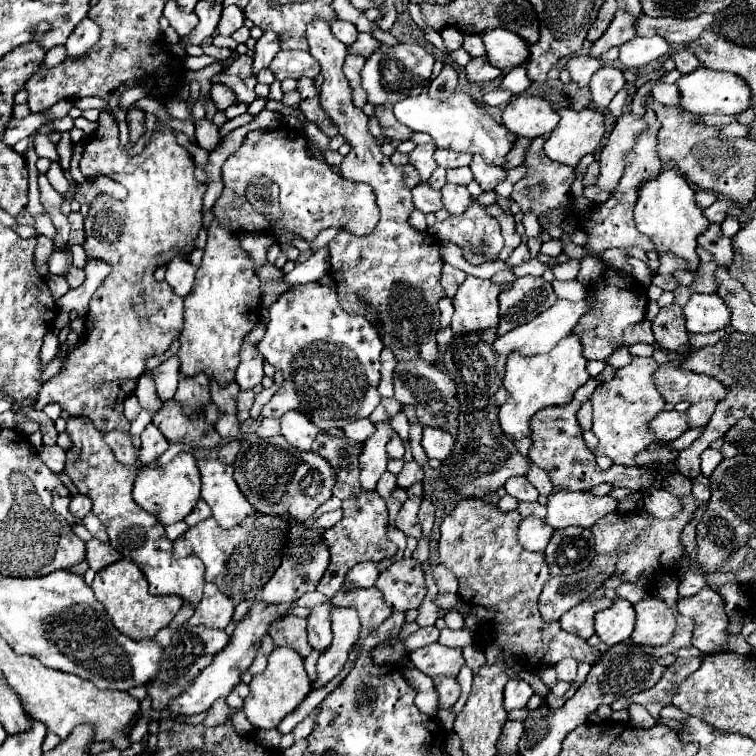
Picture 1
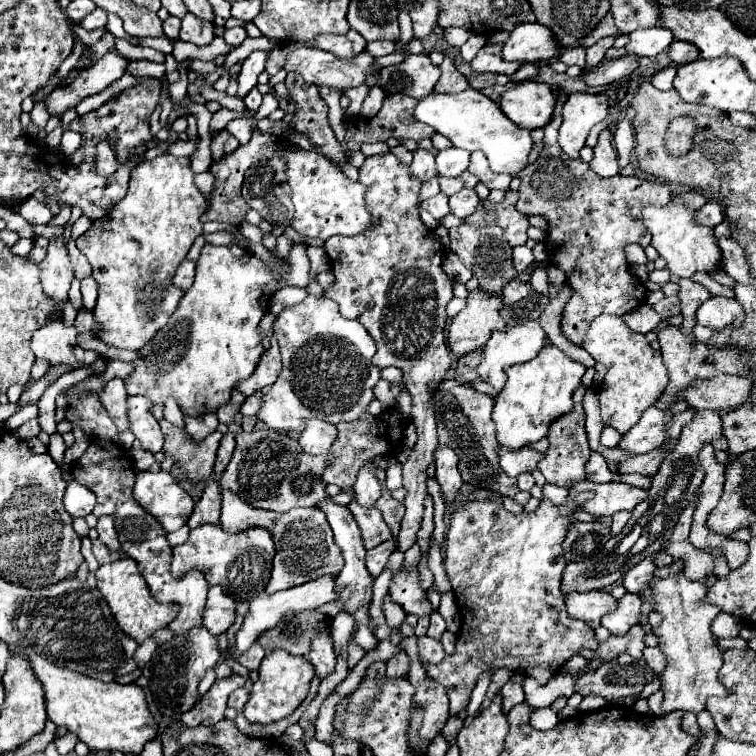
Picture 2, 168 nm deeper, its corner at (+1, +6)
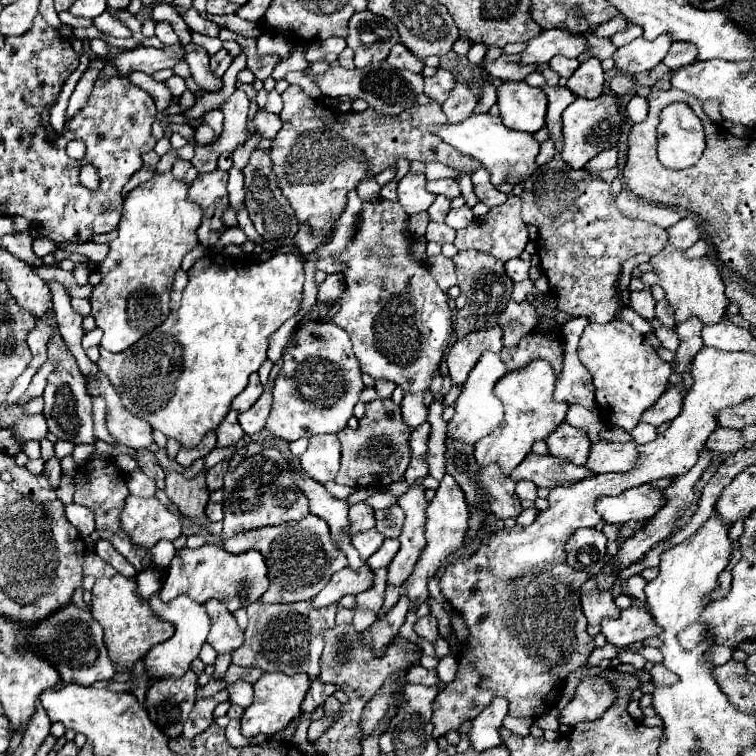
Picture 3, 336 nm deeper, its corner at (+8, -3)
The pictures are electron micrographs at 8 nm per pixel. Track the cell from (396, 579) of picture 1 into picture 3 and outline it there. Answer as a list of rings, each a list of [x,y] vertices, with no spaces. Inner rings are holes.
[[[432,615],[420,617],[420,619],[416,621],[416,633],[418,633],[422,639],[426,639],[426,641],[432,643],[432,641],[438,637],[438,621],[436,621],[436,617],[432,617]]]

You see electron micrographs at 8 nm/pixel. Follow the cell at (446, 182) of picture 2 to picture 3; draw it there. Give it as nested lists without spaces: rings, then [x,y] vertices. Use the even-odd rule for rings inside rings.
[[[436,195],[434,203],[432,203],[430,209],[428,209],[428,215],[430,215],[430,219],[434,219],[434,221],[444,221],[448,209],[450,209],[450,199],[444,199],[444,195]]]

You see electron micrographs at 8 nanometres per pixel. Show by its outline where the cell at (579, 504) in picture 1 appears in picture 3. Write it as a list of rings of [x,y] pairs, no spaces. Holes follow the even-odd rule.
[[[650,485],[628,489],[616,497],[600,497],[594,505],[596,513],[612,525],[626,525],[630,521],[646,521],[660,507],[660,491]]]

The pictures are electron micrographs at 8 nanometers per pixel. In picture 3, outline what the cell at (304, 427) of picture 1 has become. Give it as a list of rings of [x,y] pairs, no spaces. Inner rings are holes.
[[[336,435],[310,437],[308,449],[300,457],[300,467],[318,483],[332,481],[340,467],[340,441]]]

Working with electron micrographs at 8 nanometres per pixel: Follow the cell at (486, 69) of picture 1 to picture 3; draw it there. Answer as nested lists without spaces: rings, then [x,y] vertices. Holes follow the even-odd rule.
[[[502,53],[494,61],[486,61],[484,59],[480,65],[482,65],[482,69],[490,77],[500,79],[500,81],[522,81],[528,73],[536,71],[536,67],[528,67],[528,65],[526,67],[520,67],[516,63],[516,59],[518,59],[518,55],[506,55],[506,53]]]

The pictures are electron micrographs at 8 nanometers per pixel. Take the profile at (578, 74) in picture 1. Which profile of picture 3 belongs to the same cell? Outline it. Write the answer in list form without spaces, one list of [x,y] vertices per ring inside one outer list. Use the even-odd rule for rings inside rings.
[[[552,57],[550,59],[550,69],[552,71],[556,71],[560,77],[564,77],[564,79],[568,79],[574,71],[576,71],[576,67],[580,65],[576,59],[564,59],[564,57]]]

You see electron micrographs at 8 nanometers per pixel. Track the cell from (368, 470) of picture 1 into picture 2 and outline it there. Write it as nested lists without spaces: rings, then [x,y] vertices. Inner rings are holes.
[[[371,462],[361,468],[361,472],[359,472],[357,482],[355,482],[353,488],[355,488],[355,494],[357,494],[357,496],[355,496],[355,502],[357,502],[359,506],[371,508],[371,506],[379,500],[379,496],[381,496],[381,486],[379,486],[379,482],[377,482],[377,478],[375,478],[375,468],[373,468]]]

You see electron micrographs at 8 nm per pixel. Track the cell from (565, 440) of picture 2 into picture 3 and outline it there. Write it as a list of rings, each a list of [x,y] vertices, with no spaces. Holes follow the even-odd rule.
[[[566,421],[546,439],[548,443],[548,455],[566,459],[574,465],[584,465],[590,453],[590,441],[586,437],[586,431],[576,429],[568,425]]]

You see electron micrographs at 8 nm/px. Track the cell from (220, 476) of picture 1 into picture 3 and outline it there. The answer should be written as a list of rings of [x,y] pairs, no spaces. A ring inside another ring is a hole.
[[[308,515],[302,521],[292,521],[278,527],[260,527],[260,529],[238,533],[234,537],[222,539],[222,547],[228,553],[256,549],[264,555],[268,567],[268,579],[270,579],[268,591],[260,597],[260,601],[264,603],[308,601],[312,599],[312,595],[322,591],[322,587],[336,571],[348,565],[346,555],[342,551],[336,551],[334,543],[330,541],[328,525],[324,523],[324,519],[316,515]]]

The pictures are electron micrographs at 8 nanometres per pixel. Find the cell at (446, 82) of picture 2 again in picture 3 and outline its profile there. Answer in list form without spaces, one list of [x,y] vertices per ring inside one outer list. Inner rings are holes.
[[[456,81],[446,101],[442,103],[442,111],[450,123],[458,123],[460,119],[466,119],[474,111],[476,103],[478,103],[476,95],[464,83]]]

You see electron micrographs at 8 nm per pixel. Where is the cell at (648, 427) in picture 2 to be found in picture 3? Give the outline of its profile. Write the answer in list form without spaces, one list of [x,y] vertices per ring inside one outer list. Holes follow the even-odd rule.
[[[634,439],[626,443],[598,441],[590,449],[586,467],[594,473],[628,473],[634,469],[638,457],[638,443]]]

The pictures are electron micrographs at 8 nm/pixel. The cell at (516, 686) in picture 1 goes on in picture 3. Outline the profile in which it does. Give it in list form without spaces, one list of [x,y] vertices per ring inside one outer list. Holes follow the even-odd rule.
[[[504,697],[492,699],[492,703],[472,721],[470,741],[476,751],[486,751],[490,747],[502,745],[498,729],[502,727],[502,719],[508,713],[508,701]]]

